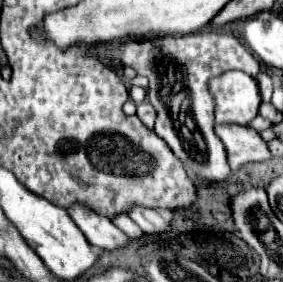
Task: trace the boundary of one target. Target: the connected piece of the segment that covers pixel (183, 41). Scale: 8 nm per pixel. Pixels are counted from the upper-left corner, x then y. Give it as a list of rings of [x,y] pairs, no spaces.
[[[198,30],[192,34],[164,34],[156,38],[130,38],[110,44],[114,58],[122,66],[132,66],[136,74],[148,78],[148,100],[156,110],[154,132],[180,158],[186,172],[198,178],[224,182],[230,176],[226,150],[214,134],[214,98],[208,82],[228,70],[242,70],[256,78],[262,66],[252,52],[232,34],[216,30]]]

